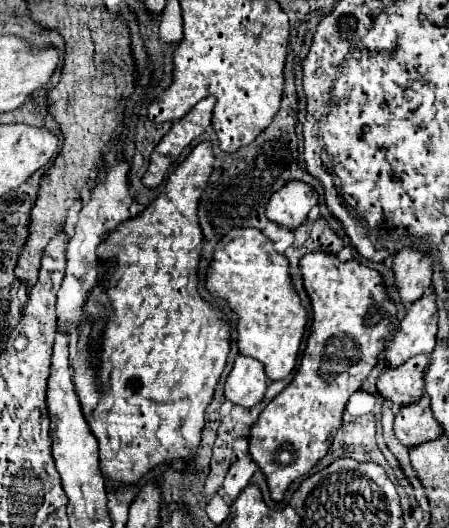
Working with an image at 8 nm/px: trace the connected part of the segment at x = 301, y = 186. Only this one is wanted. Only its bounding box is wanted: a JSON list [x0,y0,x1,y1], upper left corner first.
[266,180,318,228]

